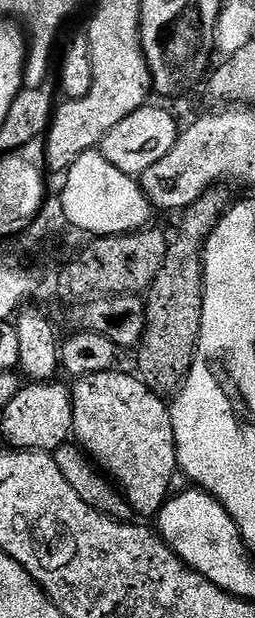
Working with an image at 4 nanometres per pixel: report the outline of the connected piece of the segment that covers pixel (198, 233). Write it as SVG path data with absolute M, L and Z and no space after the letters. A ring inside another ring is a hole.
M217 185L207 191L194 205L184 208L180 232L169 242L162 270L146 292L147 331L135 352L138 378L161 397L175 396L184 386L196 352L200 349L202 305L204 304L204 245L218 221L229 209L229 188Z

